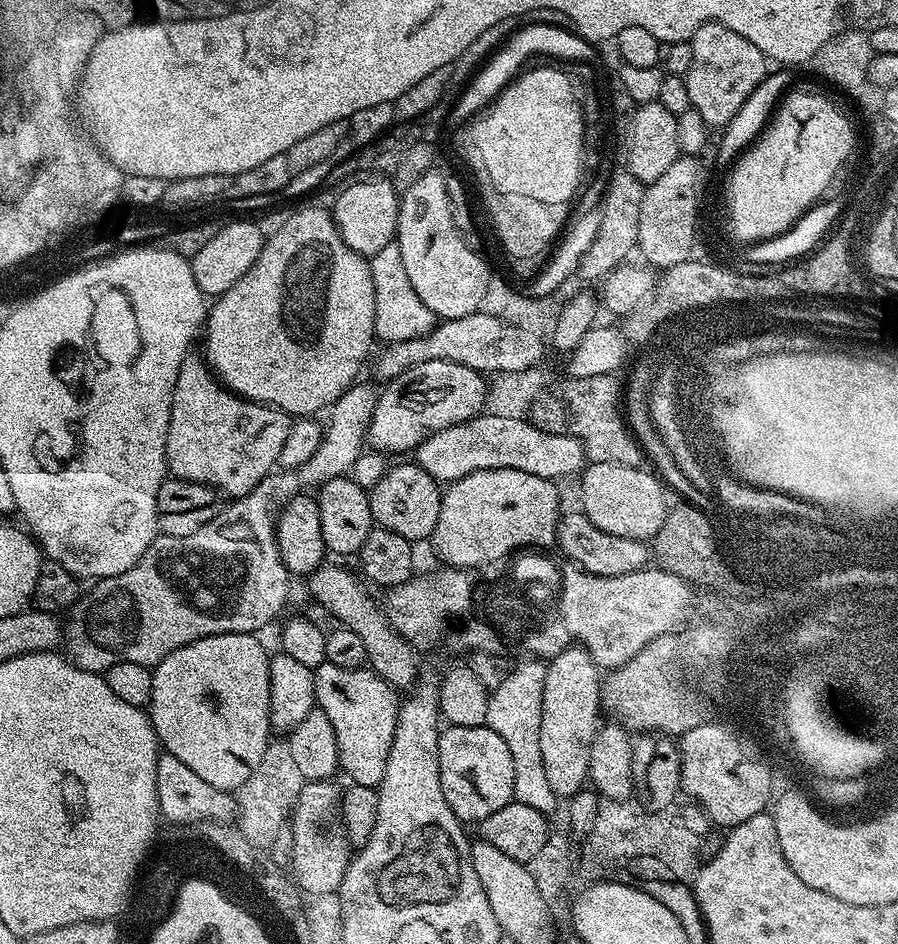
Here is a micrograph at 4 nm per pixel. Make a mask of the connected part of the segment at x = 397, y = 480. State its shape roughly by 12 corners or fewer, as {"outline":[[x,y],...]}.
{"outline":[[419,464],[394,465],[368,492],[372,519],[427,541],[441,485]]}

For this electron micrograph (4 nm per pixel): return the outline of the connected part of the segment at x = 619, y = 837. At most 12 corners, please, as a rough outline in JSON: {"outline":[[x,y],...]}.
{"outline":[[601,801],[581,871],[651,856],[691,885],[701,836],[673,809]]}

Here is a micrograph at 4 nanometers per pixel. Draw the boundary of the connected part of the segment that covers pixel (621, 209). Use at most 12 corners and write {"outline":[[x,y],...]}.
{"outline":[[613,171],[578,276],[603,281],[638,248],[645,184]]}

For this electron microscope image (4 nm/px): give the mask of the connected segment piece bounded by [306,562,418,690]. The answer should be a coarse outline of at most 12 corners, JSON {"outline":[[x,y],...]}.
{"outline":[[325,562],[309,594],[354,630],[367,667],[391,688],[418,679],[417,653],[365,585]]}

